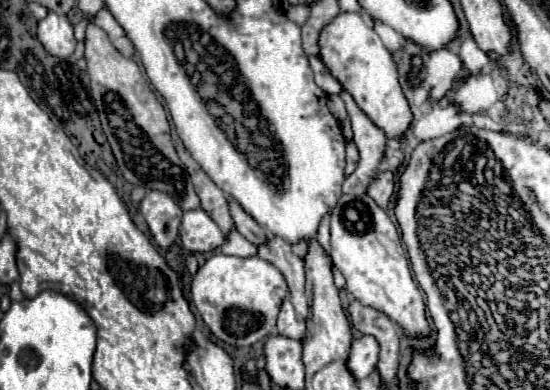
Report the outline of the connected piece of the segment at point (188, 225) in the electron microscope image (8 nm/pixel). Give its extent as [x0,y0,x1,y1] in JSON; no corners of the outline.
[180,209,224,253]

